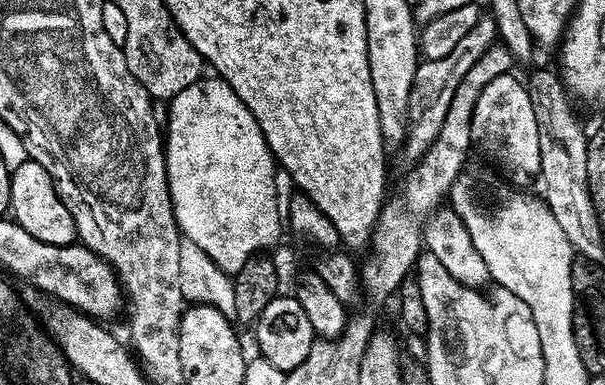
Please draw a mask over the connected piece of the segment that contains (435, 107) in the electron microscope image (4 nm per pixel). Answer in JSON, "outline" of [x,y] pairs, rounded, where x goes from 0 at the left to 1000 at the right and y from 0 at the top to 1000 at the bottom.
{"outline":[[[793,42],[788,65],[775,81],[755,117],[736,148],[727,153],[706,153],[694,161],[693,177],[686,182],[683,221],[673,265],[673,356],[669,384],[679,418],[691,418],[704,400],[706,384],[722,366],[724,348],[736,317],[736,299],[742,286],[744,265],[755,234],[755,221],[769,190],[775,187],[782,164],[802,138],[803,127],[817,114],[821,101],[820,60],[813,42]]]}

